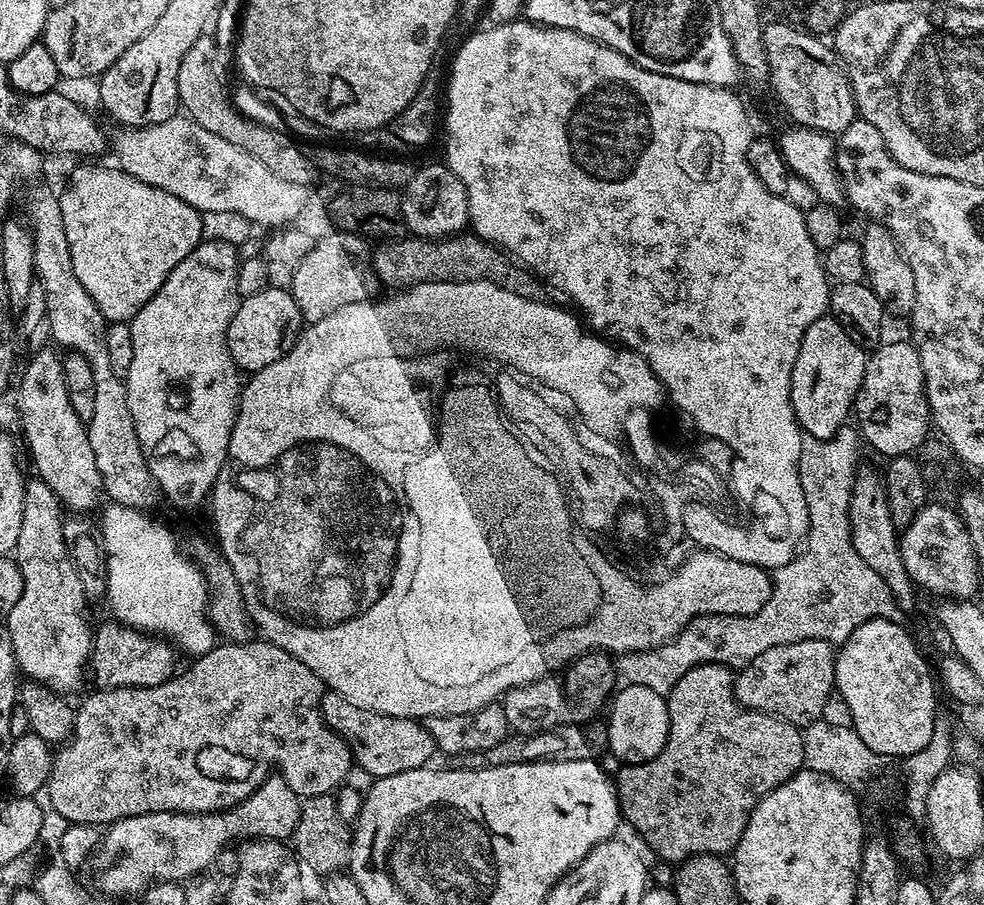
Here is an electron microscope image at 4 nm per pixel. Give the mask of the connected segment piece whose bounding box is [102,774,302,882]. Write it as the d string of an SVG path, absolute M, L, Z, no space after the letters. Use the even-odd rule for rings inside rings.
M280 774L270 775L261 785L256 787L250 796L240 804L221 812L185 813L185 812L151 812L146 815L128 816L111 825L103 835L103 840L124 840L124 854L128 856L128 870L132 870L132 880L177 881L185 882L192 876L207 873L212 863L220 856L220 851L228 843L236 840L259 838L262 840L287 841L292 831L298 826L302 800L287 785Z

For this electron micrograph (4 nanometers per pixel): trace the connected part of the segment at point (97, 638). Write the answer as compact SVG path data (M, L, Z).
M108 618L105 624L97 623L92 638L90 676L97 680L100 688L149 688L165 684L172 679L176 668L178 652L169 641L129 628L115 618Z

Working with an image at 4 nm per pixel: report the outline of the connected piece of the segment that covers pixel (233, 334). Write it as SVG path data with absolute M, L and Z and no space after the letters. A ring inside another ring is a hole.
M264 288L258 294L241 299L228 327L228 352L241 373L251 374L278 362L294 346L302 331L298 302L287 288Z

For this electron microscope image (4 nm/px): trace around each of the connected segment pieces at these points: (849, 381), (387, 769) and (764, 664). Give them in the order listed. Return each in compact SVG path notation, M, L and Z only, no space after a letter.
M825 314L819 320L814 321L806 330L806 334L800 343L798 358L794 362L794 370L790 374L790 398L792 409L796 415L796 421L807 435L818 440L829 440L832 435L845 427L847 418L853 411L856 395L862 386L862 378L866 374L869 353L860 348L850 338L850 334L840 321L831 315Z
M325 691L321 698L321 714L325 723L333 732L343 736L352 751L352 758L357 769L369 772L369 777L379 778L390 774L402 774L406 770L425 767L438 749L432 734L424 729L420 720L383 716L354 706L345 696L337 692Z
M808 640L774 646L735 673L736 701L744 708L777 716L797 726L820 719L826 698L834 695L837 649L830 641Z

